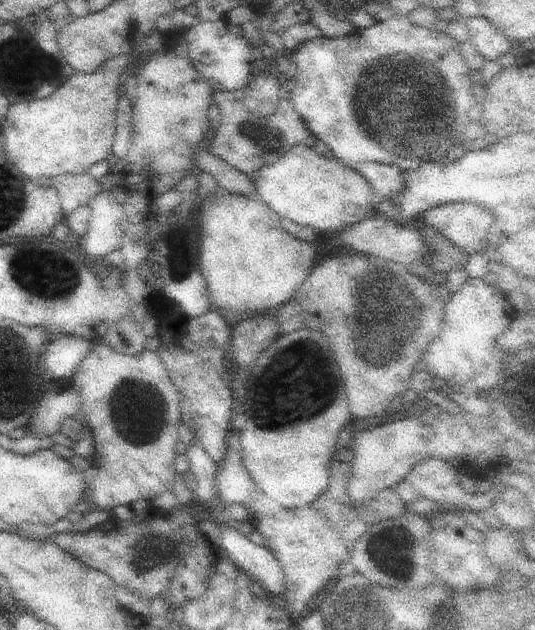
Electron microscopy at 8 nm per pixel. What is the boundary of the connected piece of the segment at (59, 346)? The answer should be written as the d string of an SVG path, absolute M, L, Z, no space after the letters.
M64 334L61 338L48 343L42 354L44 369L54 380L72 381L76 370L88 357L92 348L94 348L92 341L80 336Z

